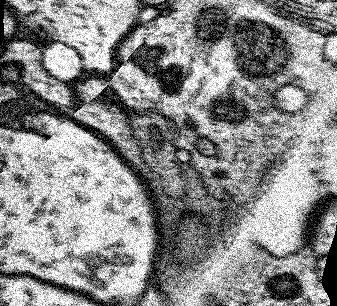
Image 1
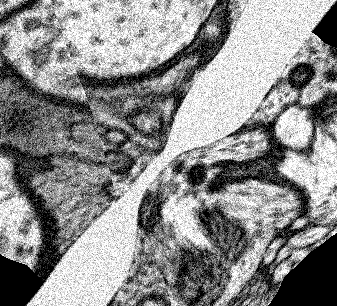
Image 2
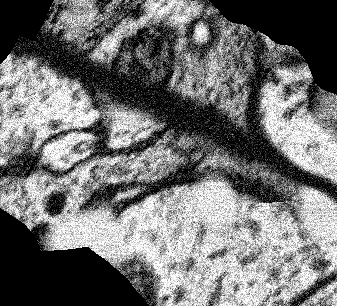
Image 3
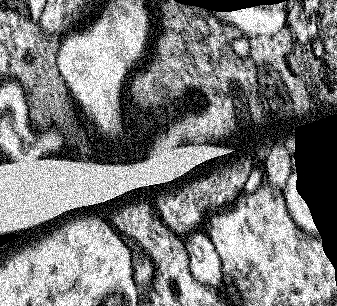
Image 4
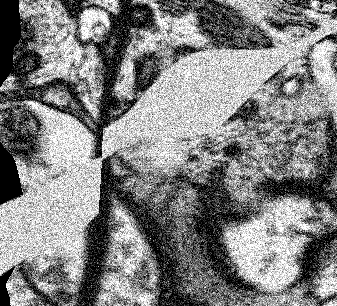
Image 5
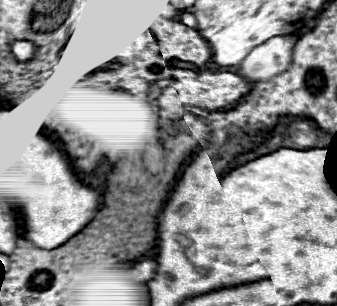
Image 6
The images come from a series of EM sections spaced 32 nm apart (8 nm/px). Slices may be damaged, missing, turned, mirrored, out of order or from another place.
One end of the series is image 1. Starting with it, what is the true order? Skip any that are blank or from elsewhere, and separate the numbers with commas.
1, 2, 6, 3, 5, 4

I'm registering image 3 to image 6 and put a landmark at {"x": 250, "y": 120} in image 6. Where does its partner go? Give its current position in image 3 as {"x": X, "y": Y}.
{"x": 134, "y": 165}

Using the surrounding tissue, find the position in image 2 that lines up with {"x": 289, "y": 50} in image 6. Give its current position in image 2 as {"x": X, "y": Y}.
{"x": 304, "y": 107}

